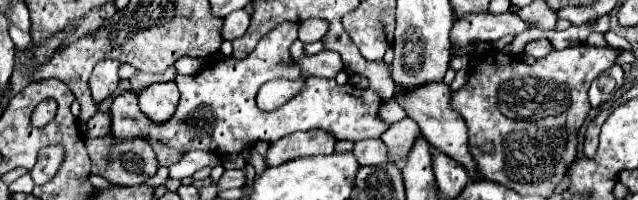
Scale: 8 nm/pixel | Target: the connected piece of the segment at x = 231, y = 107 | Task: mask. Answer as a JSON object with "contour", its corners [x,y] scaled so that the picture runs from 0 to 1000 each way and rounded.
{"contour":[[[437,120],[434,140],[428,140],[428,160],[422,160],[422,180],[412,180],[412,200],[403,220],[403,240],[381,300],[371,290],[356,290],[356,300],[334,300],[321,330],[318,360],[306,370],[306,380],[281,380],[281,520],[274,570],[259,610],[259,620],[240,620],[240,600],[234,600],[215,510],[215,470],[208,450],[196,450],[193,470],[187,470],[183,490],[177,490],[174,510],[174,660],[171,680],[177,680],[180,700],[205,700],[205,690],[230,690],[230,700],[249,700],[255,710],[262,740],[290,770],[296,750],[324,750],[324,760],[337,760],[346,780],[362,780],[362,770],[378,770],[384,740],[390,740],[393,720],[415,700],[415,710],[434,710],[437,690],[459,670],[466,650],[487,650],[487,640],[506,640],[513,660],[519,660],[525,690],[531,700],[569,700],[569,690],[597,690],[597,670],[610,640],[597,590],[594,590],[594,530],[597,530],[597,490],[585,460],[585,450],[563,450],[556,430],[531,430],[522,390],[500,390],[500,380],[481,380],[475,400],[475,440],[466,480],[459,480],[453,510],[447,510],[440,540],[428,550],[428,560],[412,560],[403,540],[400,520],[400,480],[403,450],[431,390],[447,390],[447,400],[472,400],[472,340],[459,310],[456,290],[456,220],[466,200],[466,150],[469,120]]]}

